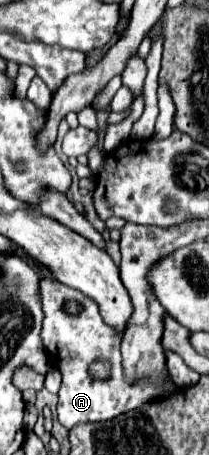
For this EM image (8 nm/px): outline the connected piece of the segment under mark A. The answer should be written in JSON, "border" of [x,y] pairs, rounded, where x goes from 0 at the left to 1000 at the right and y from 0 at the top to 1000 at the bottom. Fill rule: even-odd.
{"border":[[[201,613],[191,618],[191,648],[201,648],[201,679],[211,679],[211,719],[201,719],[201,749],[230,780],[258,789],[249,798],[287,807],[297,820],[297,851],[278,859],[278,925],[344,943],[373,930],[450,930],[450,925],[517,925],[603,903],[632,903],[708,881],[737,881],[775,868],[823,864],[842,851],[833,842],[737,846],[737,842],[651,842],[612,846],[584,829],[584,789],[574,789],[574,736],[545,732],[478,697],[469,670],[392,648],[364,635],[335,635],[278,618]],[[316,662],[364,662],[392,675],[392,688],[335,692],[306,684]],[[450,793],[517,793],[526,824],[507,833],[459,833],[431,820],[431,802]]]}

